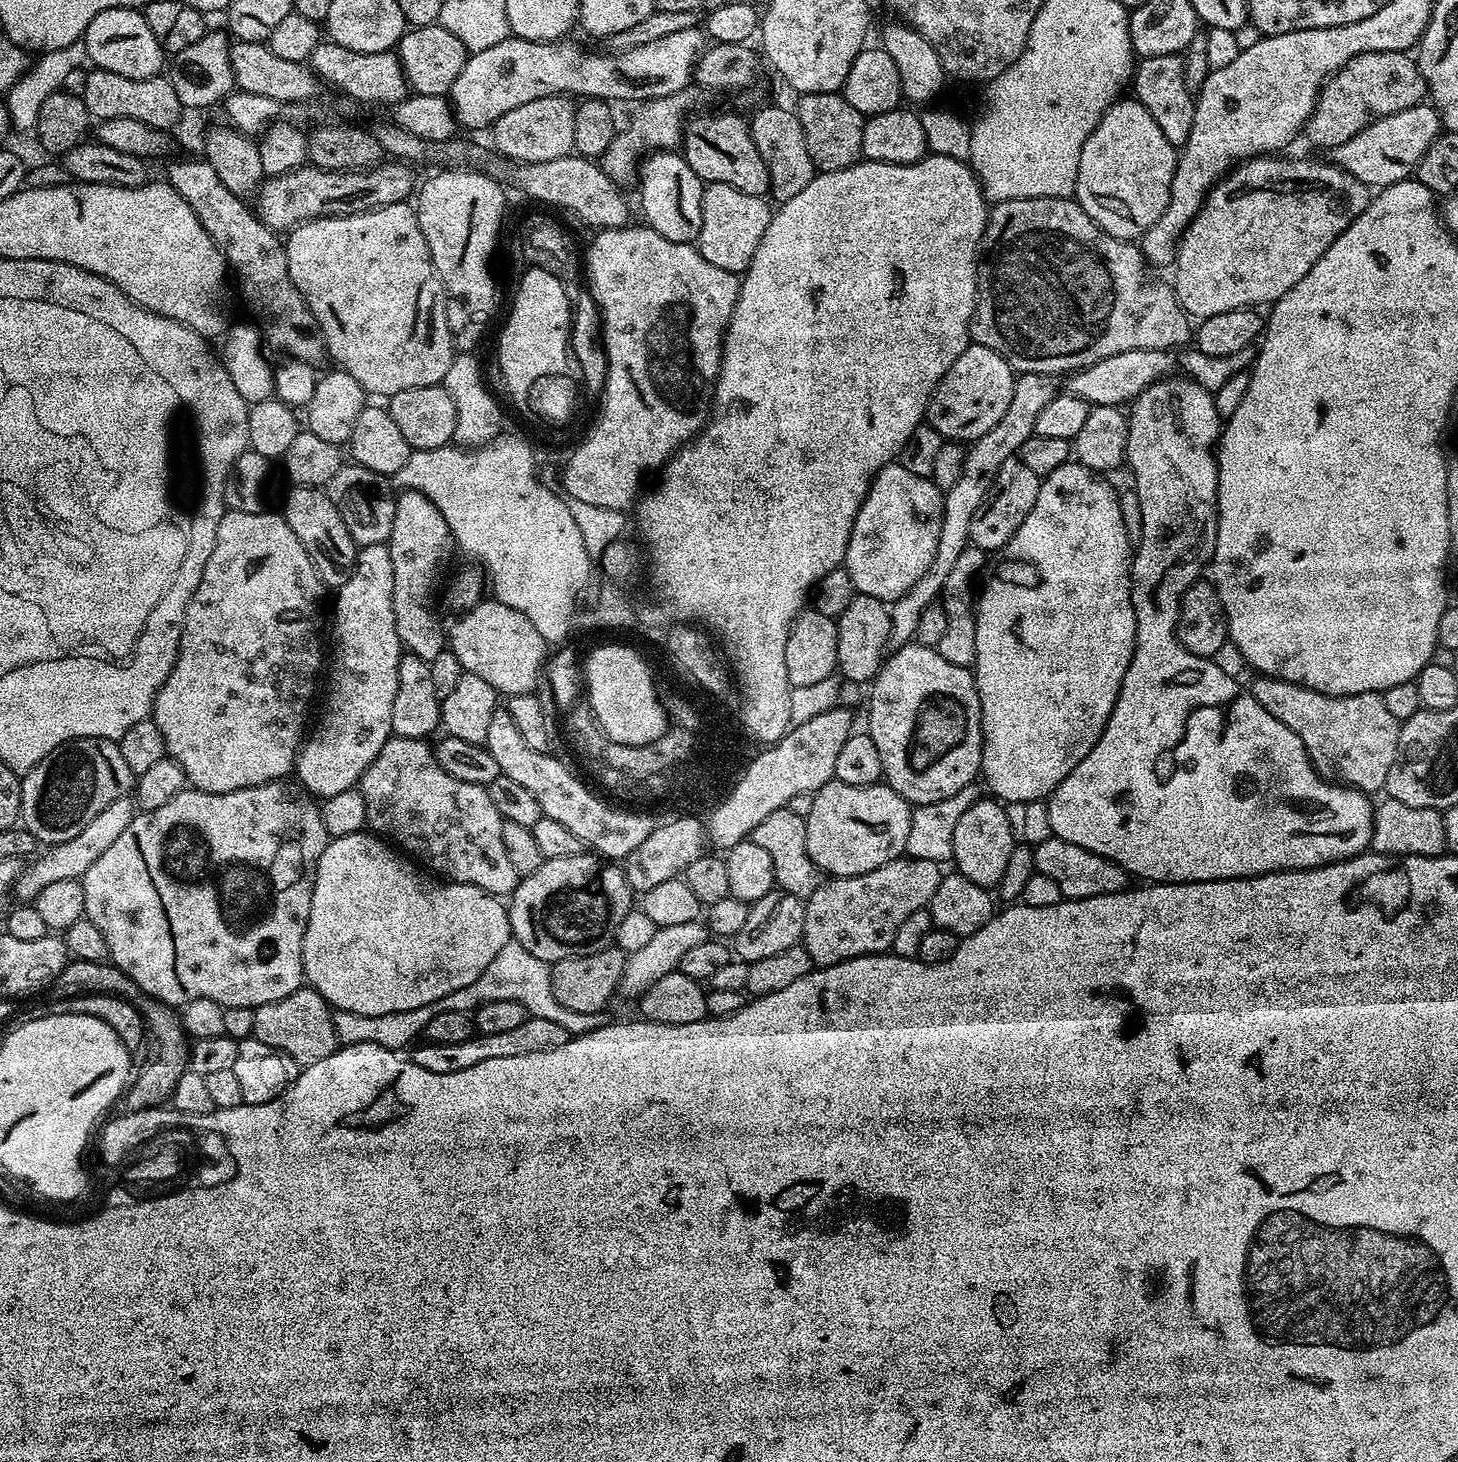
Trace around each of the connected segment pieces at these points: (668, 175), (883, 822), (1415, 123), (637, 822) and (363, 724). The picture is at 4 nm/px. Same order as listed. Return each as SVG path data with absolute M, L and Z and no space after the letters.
M656 150L643 157L638 168L640 180L640 208L647 227L653 228L670 242L692 244L699 241L702 230L702 194L705 183L690 170L683 155L676 150Z
M834 778L817 790L810 803L812 809L806 812L806 846L821 873L832 878L861 876L905 855L912 808L887 783L846 786Z
M1421 102L1410 110L1398 110L1398 114L1390 114L1366 126L1358 134L1354 134L1350 142L1342 142L1342 146L1331 149L1330 160L1358 178L1358 182L1367 184L1369 189L1388 188L1413 175L1416 165L1428 153L1441 131L1440 115L1431 103Z
M497 707L494 718L490 718L483 745L490 754L494 754L494 762L498 762L502 776L514 778L514 782L530 790L538 801L541 813L554 818L554 822L562 822L562 826L566 826L566 830L576 835L593 853L620 862L638 850L646 838L650 838L654 827L654 820L650 817L640 812L611 808L606 801L592 796L591 790L562 761L555 760L552 754L530 750L530 746L526 746L526 738L518 734L518 726L514 726L514 718L507 707Z
M387 543L366 544L357 551L356 564L352 568L350 578L340 587L335 596L336 625L333 626L332 632L336 635L336 649L332 652L332 669L328 672L328 697L324 700L324 713L320 716L320 725L313 732L311 729L310 735L300 745L294 769L295 779L316 798L342 794L342 790L350 790L357 787L364 771L371 766L374 758L378 758L382 746L392 736L390 714L394 714L394 694L398 694L398 666L400 665L402 655L402 645L396 633L396 619L394 618L394 606L392 605L392 598L394 596L394 566L390 562L390 550Z

